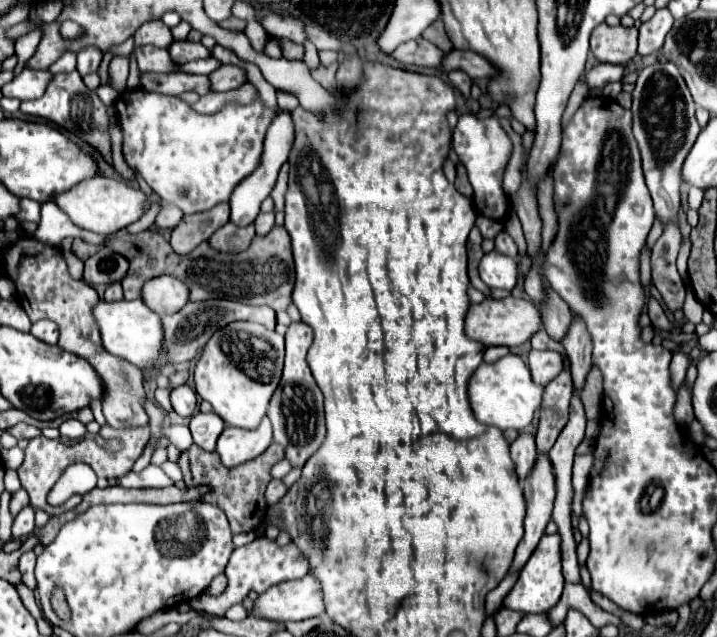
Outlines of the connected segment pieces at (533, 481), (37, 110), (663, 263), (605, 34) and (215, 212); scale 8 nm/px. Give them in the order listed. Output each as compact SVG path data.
M539 455L539 461L531 471L531 477L523 481L523 495L527 503L525 537L517 545L509 573L521 571L521 567L527 563L537 543L541 541L547 523L551 521L551 509L555 501L555 477L551 477L551 463L547 461L547 457Z
M79 71L53 75L53 79L49 81L43 97L37 99L37 101L23 101L21 103L21 113L49 119L49 121L61 125L63 129L67 129L73 135L85 137L87 143L91 143L97 151L103 153L103 157L107 161L111 161L111 143L109 143L109 131L107 131L109 129L107 107L99 101L95 91L85 87Z
M665 229L651 253L653 283L663 295L663 303L669 311L681 309L685 301L685 285L675 267L675 259L681 247L681 233L677 229Z
M601 23L591 33L591 51L601 63L629 63L637 55L637 29Z
M229 203L215 205L211 211L185 215L179 225L171 231L171 247L179 255L191 253L197 245L207 241L219 227L223 227L229 221Z

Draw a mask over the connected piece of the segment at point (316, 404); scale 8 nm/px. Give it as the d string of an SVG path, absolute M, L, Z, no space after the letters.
M291 323L285 333L285 367L283 377L273 393L269 403L267 417L273 423L273 441L285 449L285 459L291 461L291 467L303 467L307 459L321 447L325 441L325 417L323 417L323 395L315 385L315 379L305 361L307 349L311 347L313 333L305 323Z

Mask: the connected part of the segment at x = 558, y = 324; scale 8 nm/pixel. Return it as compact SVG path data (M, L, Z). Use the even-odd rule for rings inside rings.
M545 283L545 287L549 293L549 299L545 303L541 303L543 319L545 319L545 331L553 341L561 343L569 331L569 325L571 325L571 311L567 309L567 303L559 301L559 297L555 297L555 293L551 293L547 283Z

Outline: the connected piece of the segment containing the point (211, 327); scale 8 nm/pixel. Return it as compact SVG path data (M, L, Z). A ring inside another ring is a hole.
M209 299L209 301L191 301L181 311L173 315L163 317L163 329L167 337L167 345L171 345L171 363L191 361L195 359L205 343L211 339L211 335L229 325L231 321L253 321L259 325L265 325L267 329L275 329L275 311L271 307L251 307L239 301L227 301L227 299Z

